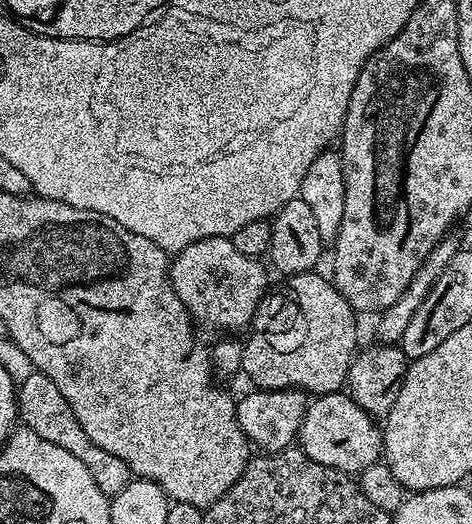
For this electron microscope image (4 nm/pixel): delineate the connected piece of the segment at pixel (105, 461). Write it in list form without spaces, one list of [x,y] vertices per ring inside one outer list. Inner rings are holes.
[[[36,370],[30,373],[25,381],[20,381],[17,390],[20,423],[35,430],[39,438],[47,438],[47,442],[55,442],[55,446],[63,446],[63,450],[75,454],[75,458],[79,458],[79,462],[83,462],[83,466],[91,470],[91,478],[95,478],[99,490],[103,490],[105,496],[112,498],[119,494],[119,490],[123,490],[123,486],[127,486],[134,479],[127,462],[123,462],[123,458],[115,458],[115,454],[107,454],[103,446],[95,446],[95,442],[87,438],[83,426],[79,426],[79,418],[75,418],[71,406],[67,406],[67,398],[63,398],[63,390],[59,390],[59,386],[55,386],[55,382],[47,378],[47,374]]]

